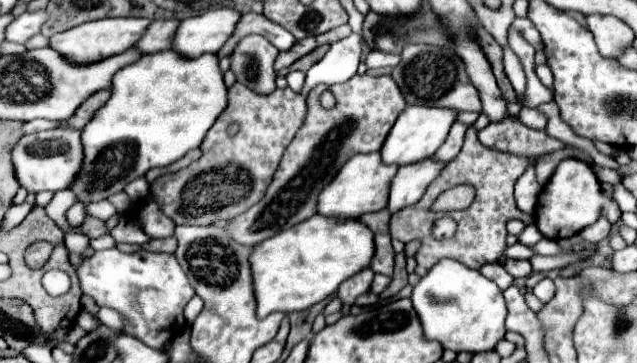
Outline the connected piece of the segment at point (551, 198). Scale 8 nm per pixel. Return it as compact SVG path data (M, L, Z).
M580 159L560 161L554 175L544 185L538 197L538 207L534 211L536 227L540 229L540 233L552 241L568 239L568 237L578 235L584 227L592 225L600 215L604 215L614 225L620 219L620 209L614 199L604 197L592 167Z

